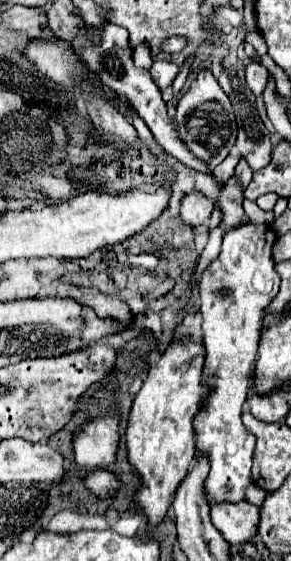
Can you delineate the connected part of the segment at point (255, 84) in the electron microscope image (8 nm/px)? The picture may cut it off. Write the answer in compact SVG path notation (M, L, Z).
M249 64L247 66L247 84L255 96L259 96L265 90L267 78L269 78L269 72L265 66L261 66L261 64Z

